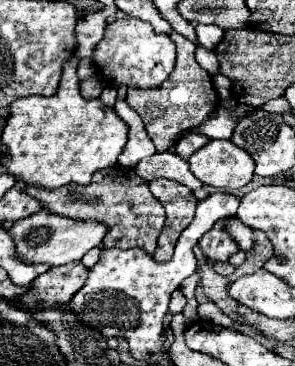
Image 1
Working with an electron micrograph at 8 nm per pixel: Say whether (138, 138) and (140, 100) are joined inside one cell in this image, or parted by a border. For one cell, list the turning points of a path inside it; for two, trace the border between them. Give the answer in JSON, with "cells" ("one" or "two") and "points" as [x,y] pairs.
{"cells":"two","points":[[126,99],[128,104],[142,118],[146,132],[148,132],[148,136],[154,142],[157,153]]}

